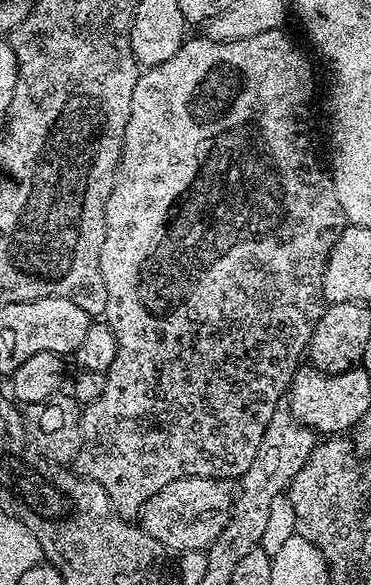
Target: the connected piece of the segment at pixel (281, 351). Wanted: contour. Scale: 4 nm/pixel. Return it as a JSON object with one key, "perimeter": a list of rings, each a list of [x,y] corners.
{"perimeter":[[[284,31],[268,32],[267,34],[255,34],[255,38],[243,38],[239,42],[215,42],[204,38],[186,39],[181,45],[181,49],[167,62],[163,62],[154,68],[144,69],[138,75],[135,82],[135,94],[131,94],[131,118],[127,118],[127,130],[123,138],[121,148],[121,166],[119,175],[113,181],[111,198],[107,198],[105,203],[105,241],[103,250],[99,254],[99,266],[103,274],[103,286],[107,286],[107,306],[103,313],[104,323],[111,326],[111,330],[117,339],[117,353],[115,362],[111,362],[111,370],[105,373],[105,385],[103,394],[95,402],[84,405],[81,414],[81,439],[83,441],[77,456],[72,460],[72,467],[78,476],[85,477],[86,480],[93,480],[105,491],[107,498],[112,502],[113,509],[130,522],[136,521],[141,514],[143,502],[151,498],[151,494],[159,494],[167,482],[175,482],[179,478],[188,476],[198,476],[199,478],[211,478],[212,480],[233,480],[240,478],[251,466],[255,459],[255,450],[259,450],[259,442],[263,442],[263,430],[267,430],[267,422],[271,422],[271,414],[279,410],[277,404],[286,399],[289,384],[293,380],[298,368],[302,367],[309,351],[309,343],[317,329],[323,313],[327,307],[327,301],[323,295],[323,278],[325,277],[325,267],[329,261],[331,250],[335,242],[339,242],[339,234],[347,227],[347,221],[343,214],[343,206],[339,206],[339,194],[335,194],[333,177],[323,165],[317,161],[317,152],[313,149],[313,68],[309,65],[309,60],[293,45],[293,40],[289,36],[284,36]]]}

